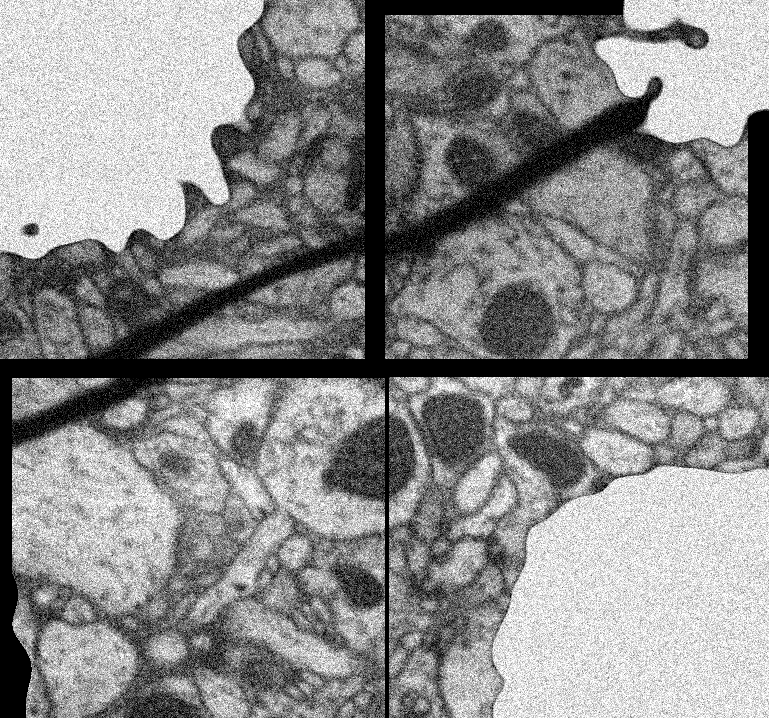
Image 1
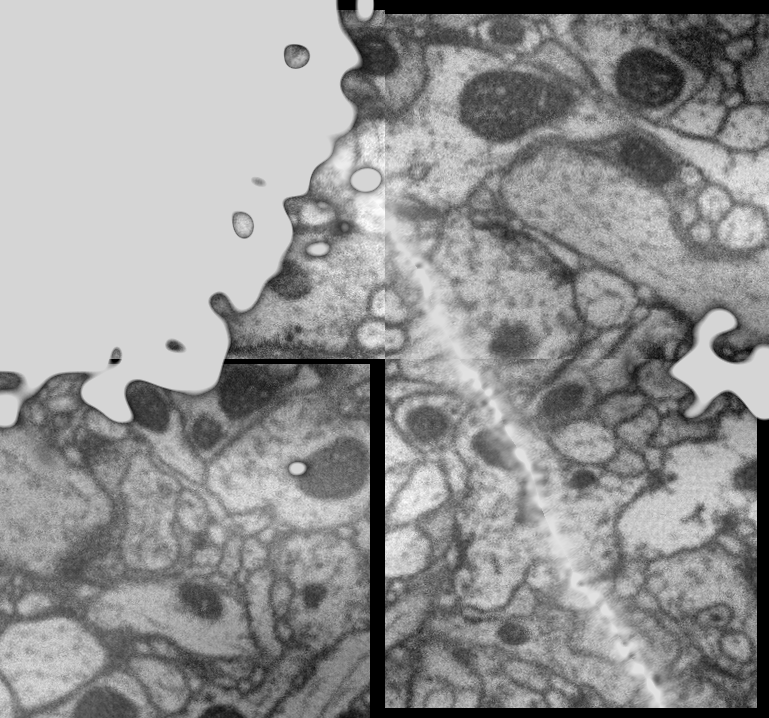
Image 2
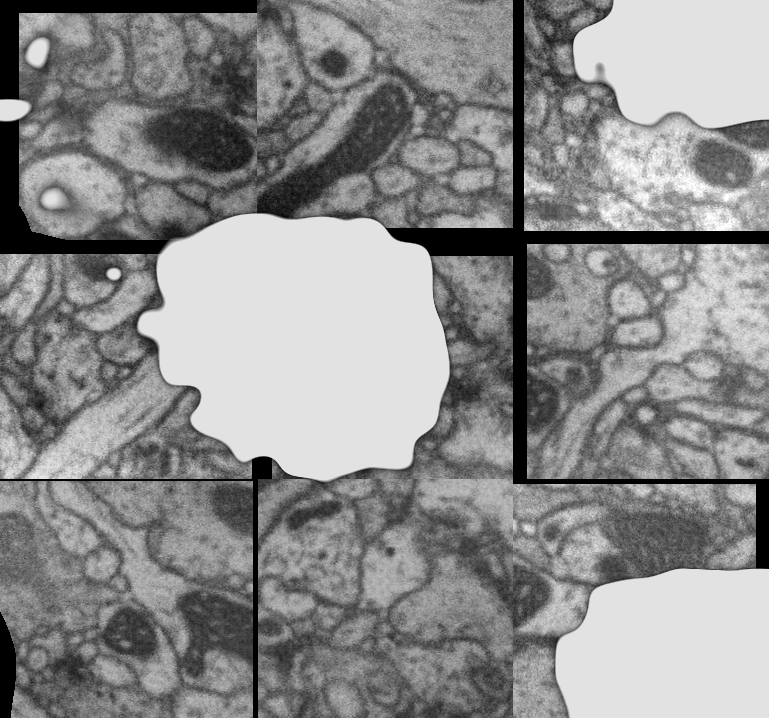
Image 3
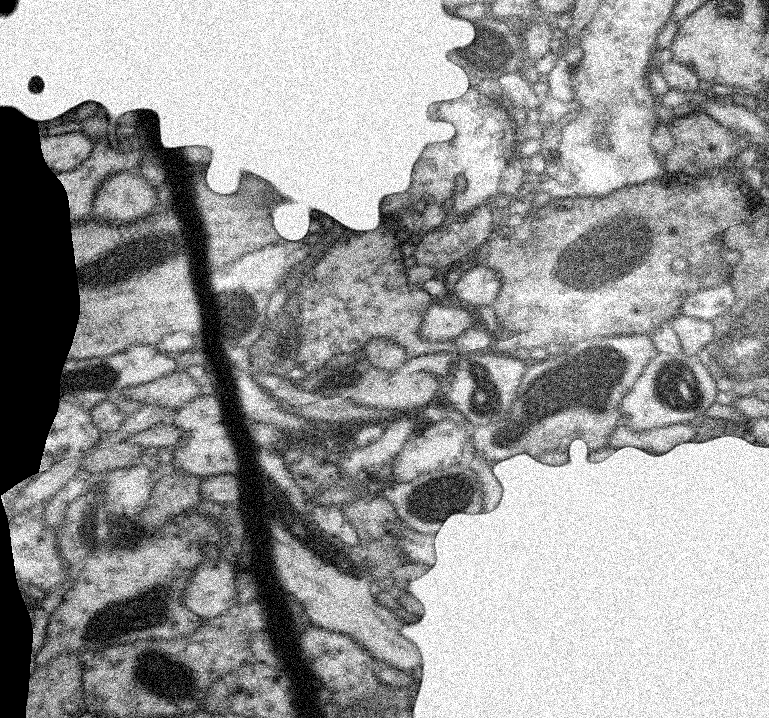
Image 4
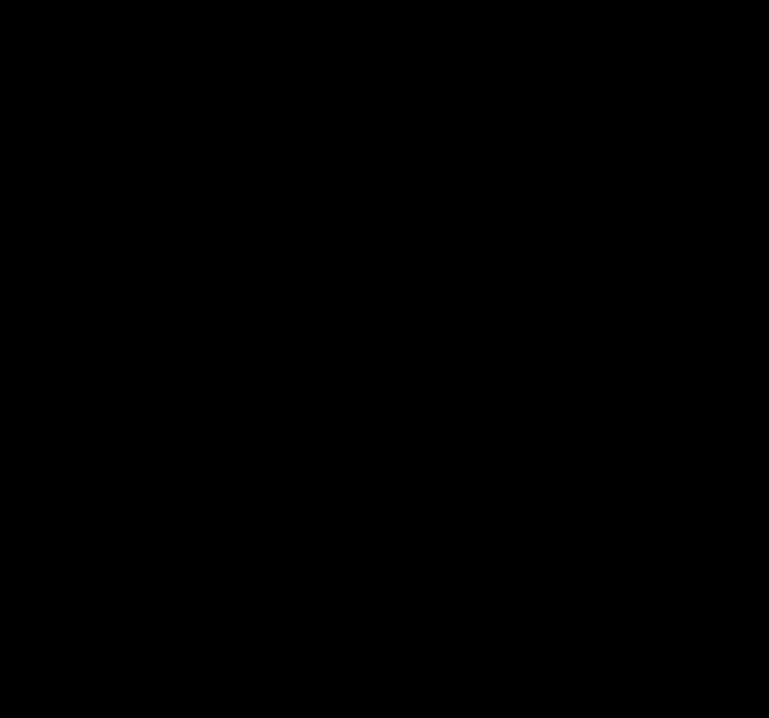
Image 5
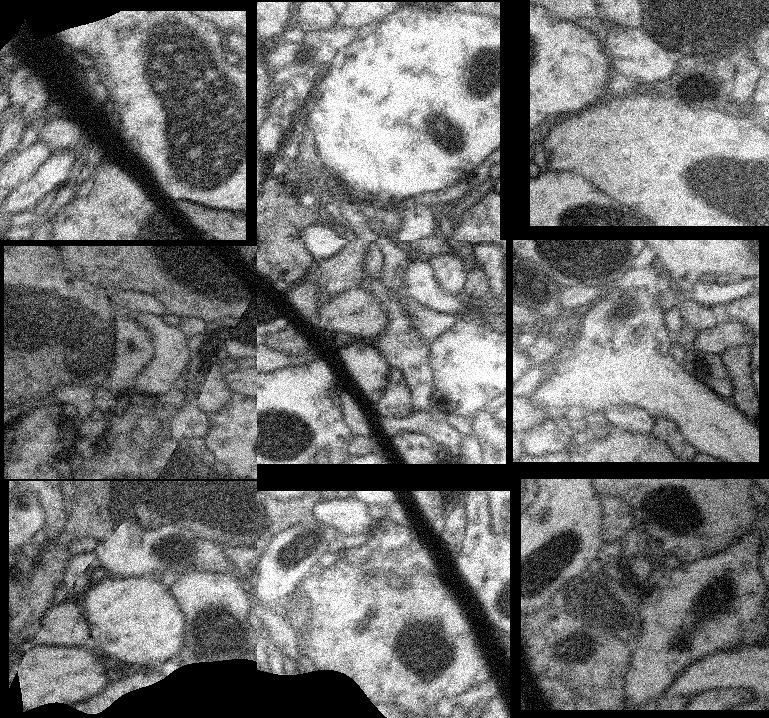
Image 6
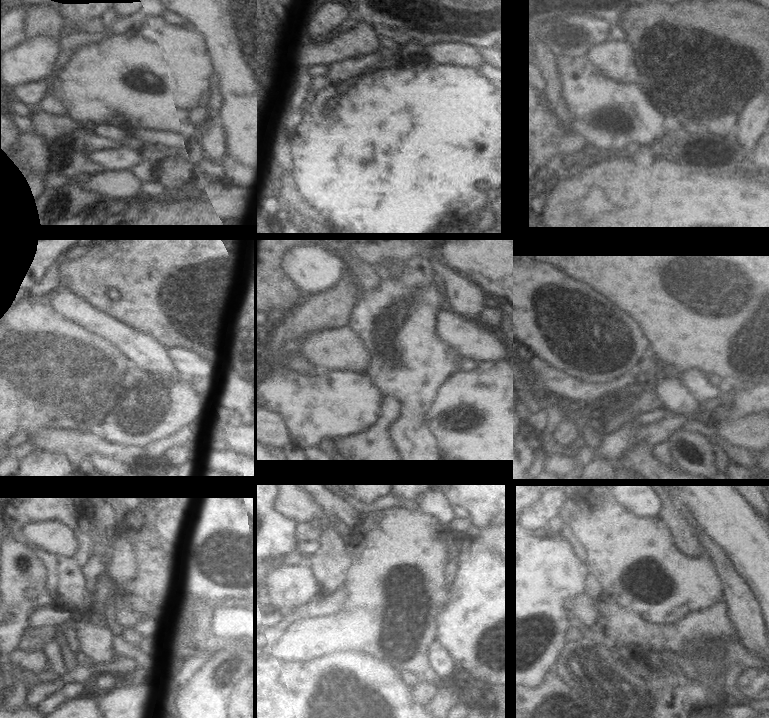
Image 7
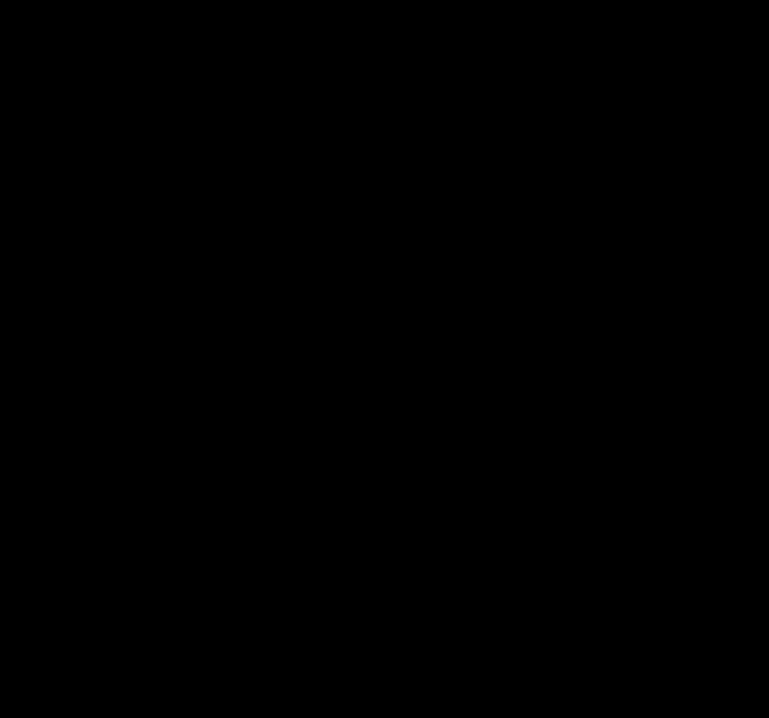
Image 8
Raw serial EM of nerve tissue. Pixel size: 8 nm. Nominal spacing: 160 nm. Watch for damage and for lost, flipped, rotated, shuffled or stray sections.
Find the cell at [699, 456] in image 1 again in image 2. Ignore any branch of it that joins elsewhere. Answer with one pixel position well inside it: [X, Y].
[673, 427]

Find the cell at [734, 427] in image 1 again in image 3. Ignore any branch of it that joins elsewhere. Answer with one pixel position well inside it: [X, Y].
[472, 180]

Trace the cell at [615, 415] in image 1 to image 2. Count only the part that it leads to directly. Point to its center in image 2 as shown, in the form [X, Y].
[617, 407]

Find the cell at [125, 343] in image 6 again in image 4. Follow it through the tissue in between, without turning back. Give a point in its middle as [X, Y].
[694, 333]

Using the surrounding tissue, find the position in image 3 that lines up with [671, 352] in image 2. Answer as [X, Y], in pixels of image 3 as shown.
[402, 106]

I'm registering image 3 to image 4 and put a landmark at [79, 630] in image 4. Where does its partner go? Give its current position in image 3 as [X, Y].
[499, 626]

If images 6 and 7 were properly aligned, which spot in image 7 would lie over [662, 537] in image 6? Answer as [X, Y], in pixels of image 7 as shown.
[649, 612]

